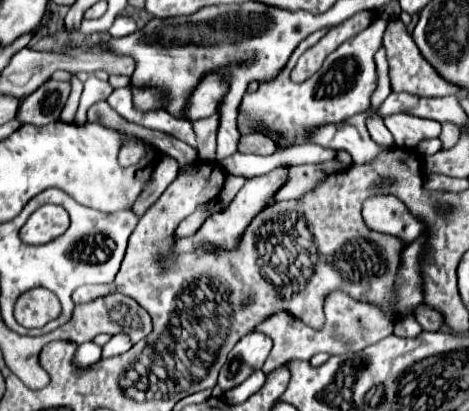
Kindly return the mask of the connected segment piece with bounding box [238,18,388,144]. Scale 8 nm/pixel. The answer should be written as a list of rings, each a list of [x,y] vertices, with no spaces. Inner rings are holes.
[[[378,18],[374,24],[370,24],[362,34],[346,40],[340,44],[332,54],[328,54],[324,66],[316,72],[316,76],[310,76],[304,82],[296,84],[290,80],[290,72],[296,66],[296,60],[300,54],[304,54],[306,48],[310,48],[310,42],[314,44],[321,35],[327,33],[330,28],[323,28],[309,36],[306,36],[298,48],[294,50],[290,62],[286,64],[286,70],[282,76],[278,76],[274,82],[262,84],[258,92],[246,92],[244,100],[240,104],[240,130],[242,134],[252,134],[254,130],[250,128],[252,120],[262,120],[266,122],[272,130],[280,130],[286,134],[286,138],[292,144],[302,144],[306,142],[304,130],[310,126],[320,126],[320,124],[334,124],[342,122],[354,114],[360,114],[370,108],[370,96],[376,90],[378,76],[376,76],[376,64],[374,64],[374,54],[382,46],[382,36],[386,30],[386,20]]]

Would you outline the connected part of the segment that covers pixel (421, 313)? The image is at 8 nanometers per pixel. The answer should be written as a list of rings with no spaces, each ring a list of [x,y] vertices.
[[[418,306],[418,308],[414,310],[414,316],[416,316],[416,320],[422,324],[422,328],[428,330],[428,332],[436,332],[436,330],[440,330],[440,328],[444,326],[442,316],[440,316],[436,310],[428,308],[428,306]]]

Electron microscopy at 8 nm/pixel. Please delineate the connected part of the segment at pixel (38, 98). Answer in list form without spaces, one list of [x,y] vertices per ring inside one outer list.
[[[44,82],[36,92],[32,92],[28,98],[20,102],[16,120],[20,124],[32,124],[32,126],[46,126],[60,118],[60,110],[70,94],[68,82]]]

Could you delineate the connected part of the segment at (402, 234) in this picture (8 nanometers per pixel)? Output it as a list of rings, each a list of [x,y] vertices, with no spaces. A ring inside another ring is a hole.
[[[390,194],[370,196],[364,202],[362,214],[370,230],[396,236],[402,242],[402,246],[408,246],[410,242],[414,242],[422,232],[422,222],[412,218],[406,206],[396,196],[390,196]]]

